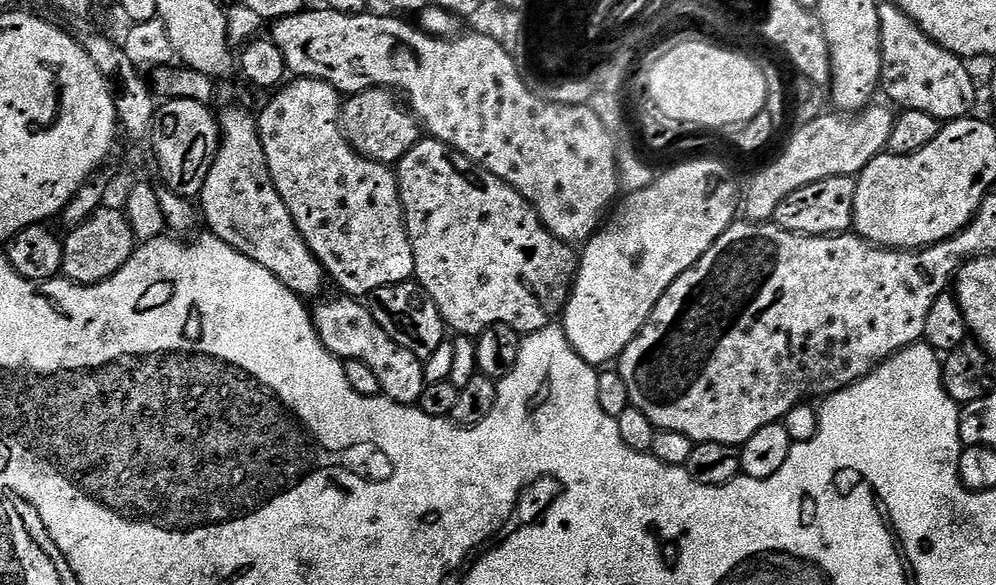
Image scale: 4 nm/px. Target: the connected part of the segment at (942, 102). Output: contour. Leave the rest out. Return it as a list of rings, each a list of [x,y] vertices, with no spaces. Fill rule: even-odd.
[[[881,3],[878,10],[878,22],[882,34],[882,92],[885,92],[897,109],[922,110],[922,114],[930,114],[941,122],[963,120],[973,115],[972,107],[976,104],[976,80],[961,57],[950,50],[938,46],[912,19],[895,4]]]

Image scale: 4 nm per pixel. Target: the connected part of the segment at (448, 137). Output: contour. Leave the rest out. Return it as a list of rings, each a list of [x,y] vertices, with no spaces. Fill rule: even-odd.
[[[317,7],[317,12],[305,10],[298,14],[290,14],[286,18],[275,21],[271,25],[270,39],[282,50],[285,69],[293,77],[307,78],[309,80],[321,80],[330,86],[334,86],[337,92],[341,94],[351,94],[354,92],[365,92],[371,88],[387,88],[393,93],[399,94],[406,101],[407,107],[413,116],[420,122],[420,127],[431,139],[440,140],[444,144],[449,144],[454,150],[458,150],[466,158],[470,158],[480,168],[485,168],[490,174],[502,178],[538,214],[538,218],[554,234],[566,244],[573,246],[583,245],[592,239],[601,227],[602,221],[609,215],[614,201],[617,199],[616,191],[620,188],[622,175],[620,173],[620,158],[618,147],[616,148],[616,136],[614,132],[607,129],[602,124],[597,114],[594,114],[588,104],[579,104],[578,106],[555,105],[554,102],[542,101],[541,98],[527,88],[526,82],[519,76],[518,66],[515,65],[515,58],[508,53],[492,38],[477,36],[475,34],[457,35],[455,38],[441,38],[431,36],[430,33],[424,32],[423,29],[415,23],[407,24],[399,15],[396,16],[371,16],[371,11],[365,10],[357,12],[355,16],[347,16],[341,12],[335,12],[329,8]]]

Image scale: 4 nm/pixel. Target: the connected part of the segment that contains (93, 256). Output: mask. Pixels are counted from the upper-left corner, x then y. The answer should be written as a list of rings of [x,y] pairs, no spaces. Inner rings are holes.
[[[111,206],[90,214],[86,222],[71,229],[67,235],[63,237],[62,276],[73,284],[100,284],[103,280],[109,280],[114,273],[122,270],[122,266],[126,266],[138,247],[137,238],[132,232],[132,221],[121,209],[119,212]]]

